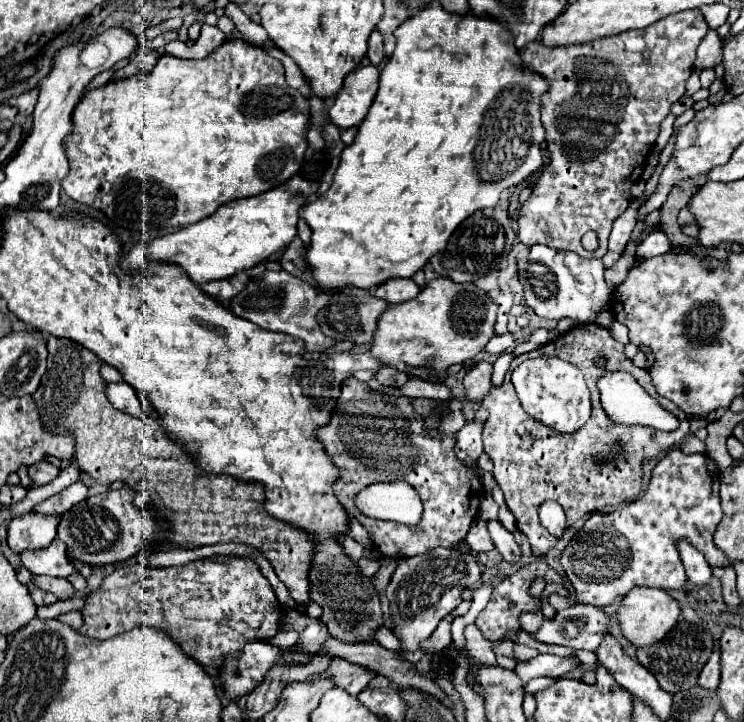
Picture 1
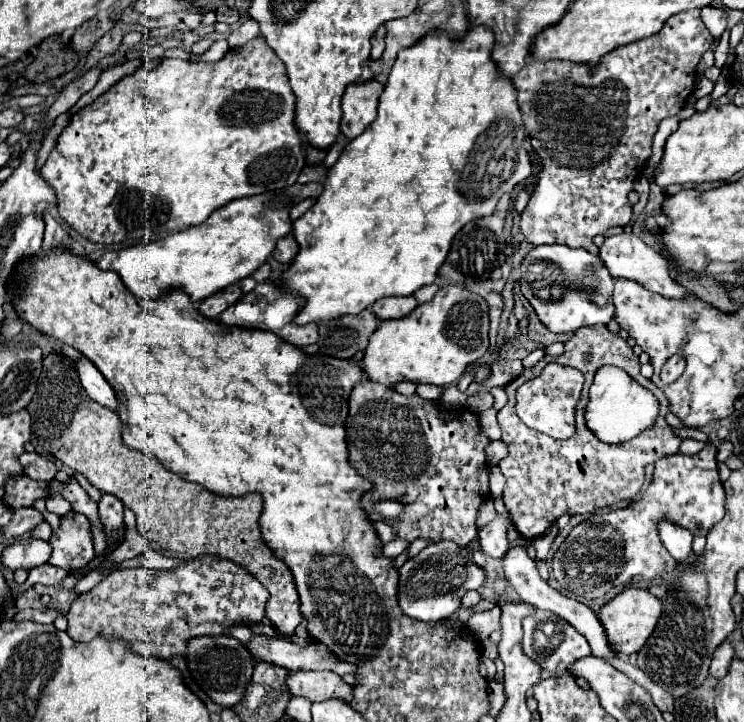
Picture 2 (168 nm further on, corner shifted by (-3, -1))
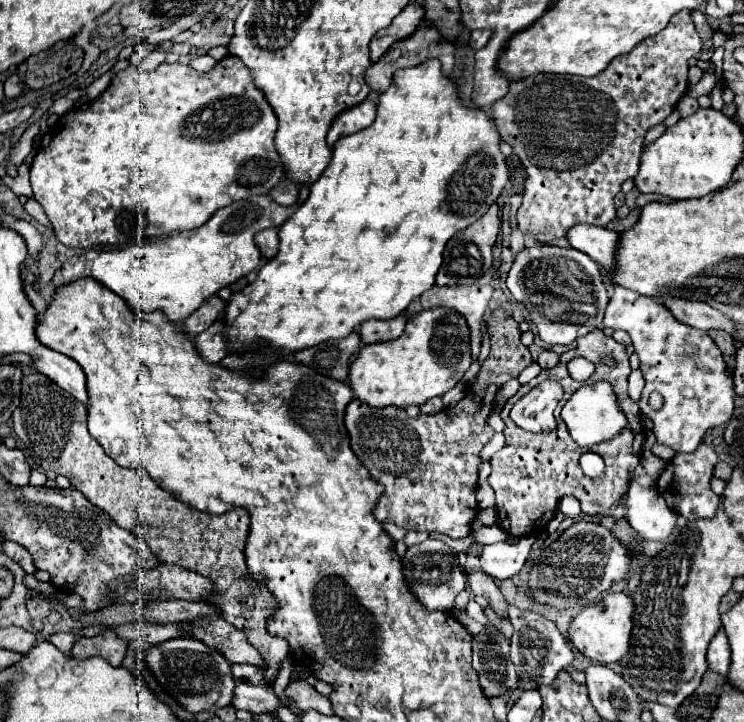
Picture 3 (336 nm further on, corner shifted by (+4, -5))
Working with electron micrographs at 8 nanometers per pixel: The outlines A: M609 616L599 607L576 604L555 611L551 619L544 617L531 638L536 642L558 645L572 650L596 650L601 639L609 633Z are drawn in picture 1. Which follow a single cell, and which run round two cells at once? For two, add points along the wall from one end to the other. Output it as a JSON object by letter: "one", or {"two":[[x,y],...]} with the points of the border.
{"A":"one"}

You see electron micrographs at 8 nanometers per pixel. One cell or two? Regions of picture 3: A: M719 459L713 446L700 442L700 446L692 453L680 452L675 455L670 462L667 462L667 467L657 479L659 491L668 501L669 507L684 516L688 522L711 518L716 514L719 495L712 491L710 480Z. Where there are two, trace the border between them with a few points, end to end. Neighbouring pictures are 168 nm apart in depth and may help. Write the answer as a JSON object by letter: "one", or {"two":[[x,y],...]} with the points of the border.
{"A":"one"}

